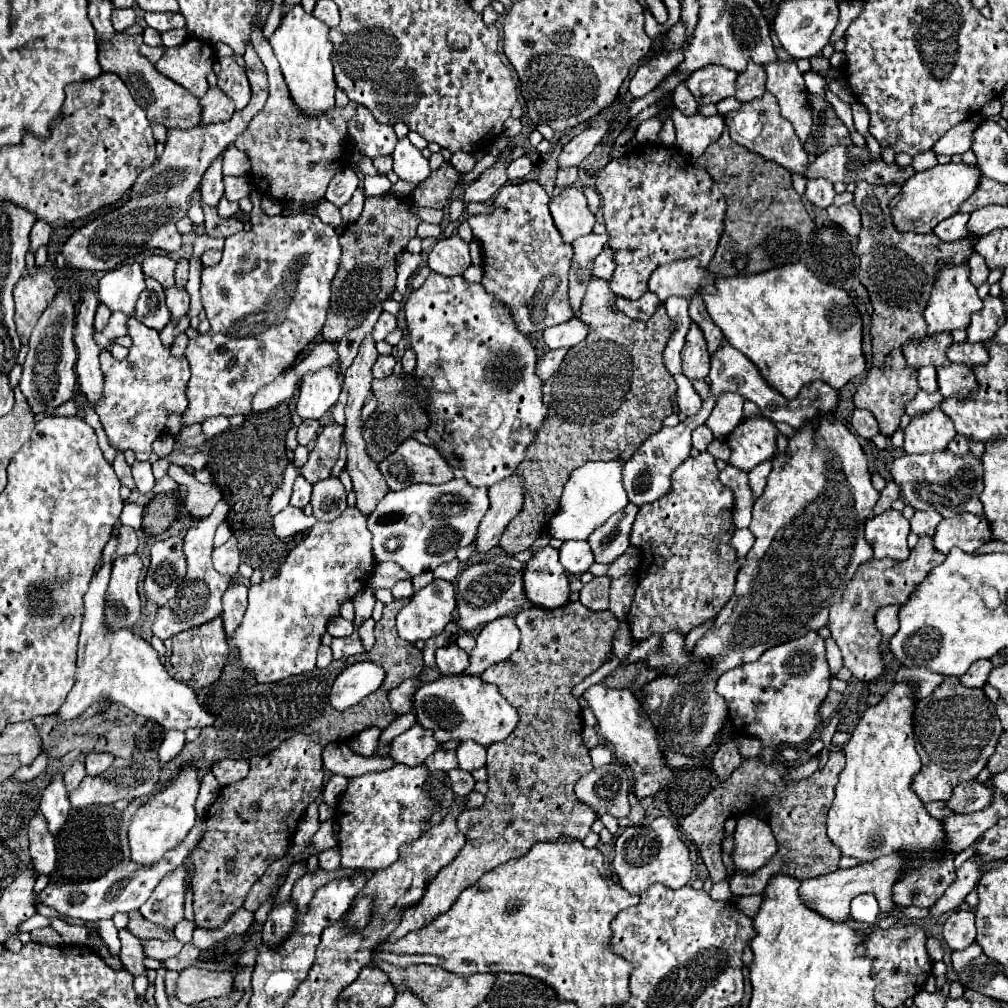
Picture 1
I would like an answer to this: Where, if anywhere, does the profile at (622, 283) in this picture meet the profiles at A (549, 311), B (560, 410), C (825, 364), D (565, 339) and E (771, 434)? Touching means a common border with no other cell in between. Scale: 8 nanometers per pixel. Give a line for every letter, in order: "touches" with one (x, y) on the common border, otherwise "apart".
A: apart
B: touches (610, 289)
C: touches (649, 278)
D: apart
E: apart

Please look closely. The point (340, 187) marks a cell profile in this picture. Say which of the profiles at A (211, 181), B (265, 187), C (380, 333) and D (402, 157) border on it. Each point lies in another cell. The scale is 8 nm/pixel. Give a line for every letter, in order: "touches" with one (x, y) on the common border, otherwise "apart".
A: apart
B: touches (331, 179)
C: apart
D: apart

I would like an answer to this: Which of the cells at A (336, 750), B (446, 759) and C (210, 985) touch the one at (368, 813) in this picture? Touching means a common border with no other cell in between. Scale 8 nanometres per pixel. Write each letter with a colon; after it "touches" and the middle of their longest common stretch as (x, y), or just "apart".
A: touches (373, 771)
B: touches (435, 770)
C: apart

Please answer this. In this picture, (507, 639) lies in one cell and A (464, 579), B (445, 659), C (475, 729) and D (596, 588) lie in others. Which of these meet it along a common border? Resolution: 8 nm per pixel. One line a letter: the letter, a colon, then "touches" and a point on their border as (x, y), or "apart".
A: touches (493, 619)
B: touches (468, 662)
C: touches (472, 673)
D: apart

